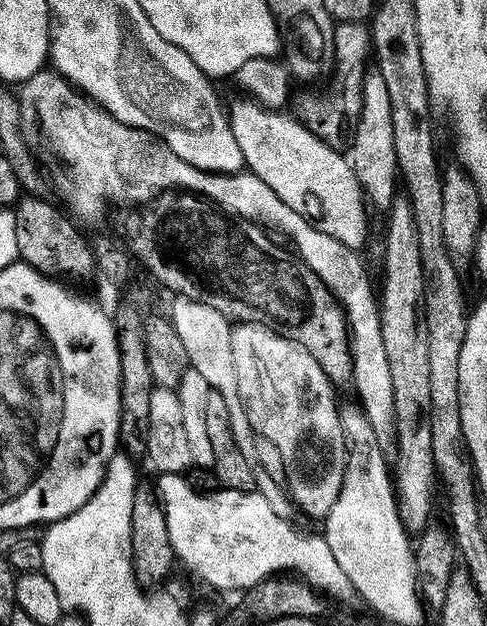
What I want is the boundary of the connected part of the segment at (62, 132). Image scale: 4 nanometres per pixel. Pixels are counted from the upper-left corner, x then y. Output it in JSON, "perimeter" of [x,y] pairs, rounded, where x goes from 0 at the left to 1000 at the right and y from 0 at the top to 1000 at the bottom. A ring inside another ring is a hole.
{"perimeter":[[[90,110],[68,117],[68,123],[47,128],[35,145],[39,161],[39,182],[45,195],[72,208],[74,222],[70,233],[92,252],[105,259],[105,280],[113,284],[113,305],[123,312],[127,329],[164,358],[203,356],[220,343],[220,329],[228,323],[246,324],[253,331],[277,331],[300,327],[337,308],[398,308],[419,319],[431,321],[444,331],[466,339],[476,347],[513,350],[542,364],[567,363],[581,375],[591,375],[606,387],[602,401],[622,422],[651,442],[659,442],[665,455],[678,462],[680,470],[704,492],[704,502],[713,505],[717,540],[721,545],[721,612],[737,629],[733,644],[743,652],[749,666],[766,682],[768,696],[786,722],[803,724],[811,719],[811,649],[807,647],[807,602],[799,602],[799,577],[791,570],[791,545],[782,545],[782,513],[778,511],[778,484],[774,465],[762,460],[762,446],[737,415],[739,403],[727,395],[700,391],[692,379],[676,379],[676,372],[659,372],[655,363],[645,363],[634,351],[618,347],[544,289],[536,289],[526,280],[513,276],[476,276],[454,280],[446,273],[405,270],[405,264],[388,264],[388,257],[372,257],[355,238],[335,227],[322,216],[308,209],[294,209],[287,203],[267,203],[240,187],[226,184],[216,173],[191,163],[181,152],[172,152],[160,139],[154,139],[111,110]]]}

